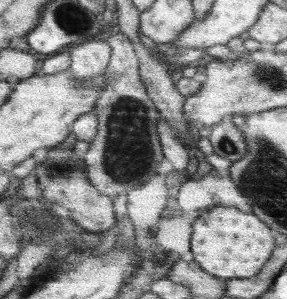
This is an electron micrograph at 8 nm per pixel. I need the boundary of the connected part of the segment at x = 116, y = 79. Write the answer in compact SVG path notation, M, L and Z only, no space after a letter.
M111 31L107 43L111 48L111 59L105 70L106 87L103 87L93 110L97 118L97 134L88 145L83 163L88 167L88 179L95 191L108 198L116 198L130 193L158 173L162 149L161 141L158 141L159 133L156 133L160 115L155 102L148 99L146 85L139 75L139 57L134 45L124 33L118 31Z

